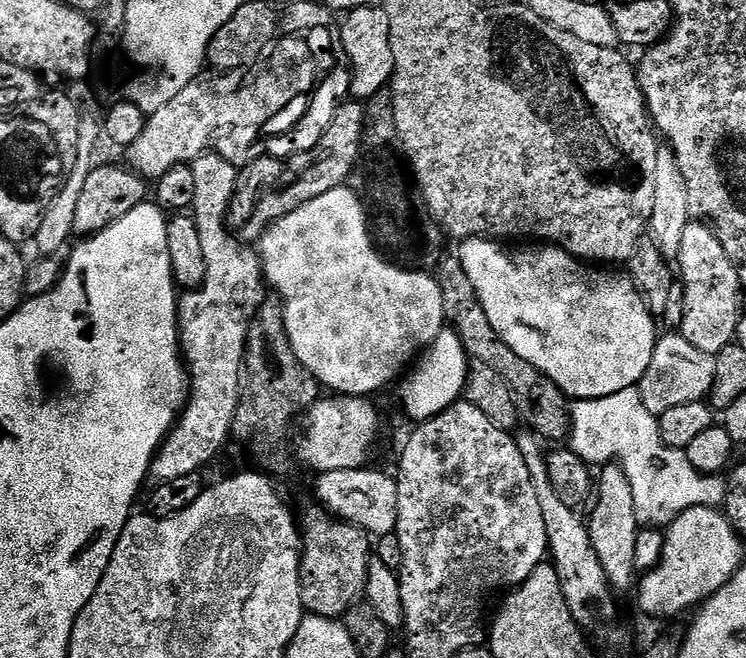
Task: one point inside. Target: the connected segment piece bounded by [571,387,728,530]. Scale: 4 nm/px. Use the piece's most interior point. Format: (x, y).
(665, 484)

